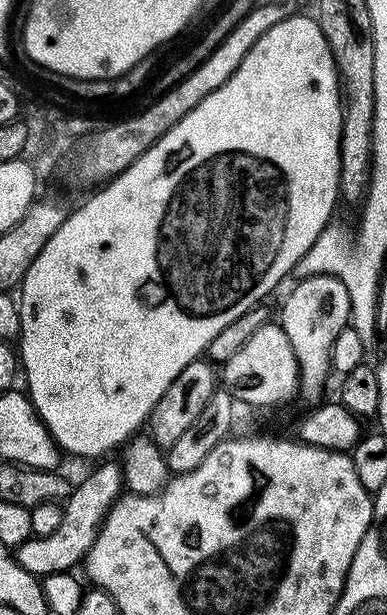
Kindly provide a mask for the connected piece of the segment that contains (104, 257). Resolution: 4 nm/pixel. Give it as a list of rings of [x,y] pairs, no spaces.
[[[289,16],[282,21],[273,23],[261,35],[258,43],[254,43],[254,47],[250,47],[250,51],[244,55],[238,71],[234,71],[234,75],[230,75],[230,79],[226,79],[226,83],[222,83],[222,87],[218,87],[218,91],[206,95],[206,99],[202,99],[202,103],[198,103],[198,107],[191,109],[177,125],[170,127],[170,131],[166,131],[166,135],[158,138],[130,168],[123,169],[118,176],[111,178],[101,188],[105,188],[101,193],[94,194],[81,209],[76,209],[73,213],[71,210],[65,216],[62,227],[58,227],[58,231],[54,231],[54,235],[50,235],[50,243],[46,243],[46,247],[42,247],[42,255],[38,255],[38,259],[34,259],[34,263],[30,263],[30,271],[26,271],[24,282],[18,287],[18,304],[20,306],[18,361],[22,366],[22,377],[28,380],[28,386],[26,386],[28,398],[31,399],[37,415],[42,419],[42,423],[65,454],[71,455],[73,458],[91,459],[90,457],[100,456],[100,458],[103,458],[108,455],[103,455],[103,453],[108,453],[111,449],[119,450],[121,446],[137,436],[145,428],[148,416],[154,411],[158,399],[162,399],[166,387],[170,387],[170,383],[174,379],[178,379],[178,371],[182,371],[182,367],[186,367],[191,361],[197,360],[207,350],[210,339],[214,339],[214,335],[218,335],[218,331],[222,331],[222,327],[230,327],[230,323],[234,323],[234,319],[238,319],[238,315],[257,308],[263,302],[260,300],[287,273],[291,274],[295,270],[296,265],[306,255],[306,251],[310,251],[310,247],[314,247],[320,232],[327,229],[333,220],[332,212],[335,211],[336,201],[338,202],[340,197],[340,135],[342,133],[342,115],[344,114],[340,92],[340,73],[336,69],[331,49],[328,46],[327,39],[323,37],[318,21],[311,16],[310,18],[302,16]]]

